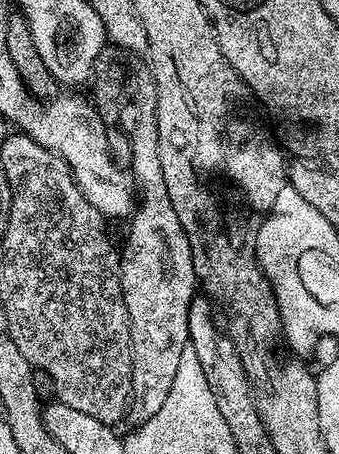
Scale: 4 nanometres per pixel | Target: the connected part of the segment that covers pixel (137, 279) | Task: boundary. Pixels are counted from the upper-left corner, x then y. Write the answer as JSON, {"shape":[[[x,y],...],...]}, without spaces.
{"shape":[[[150,78],[133,79],[130,95],[126,100],[126,116],[132,119],[130,139],[132,141],[132,163],[130,175],[138,189],[136,211],[130,217],[132,225],[128,228],[128,245],[122,248],[120,261],[120,285],[128,311],[130,322],[130,342],[132,343],[132,401],[128,403],[129,421],[147,425],[158,414],[162,402],[170,394],[170,385],[174,382],[174,370],[182,359],[182,350],[189,347],[188,308],[198,294],[198,281],[192,251],[186,230],[174,214],[174,206],[168,197],[166,182],[162,178],[162,162],[158,158],[158,122],[156,121],[156,83]]]}

